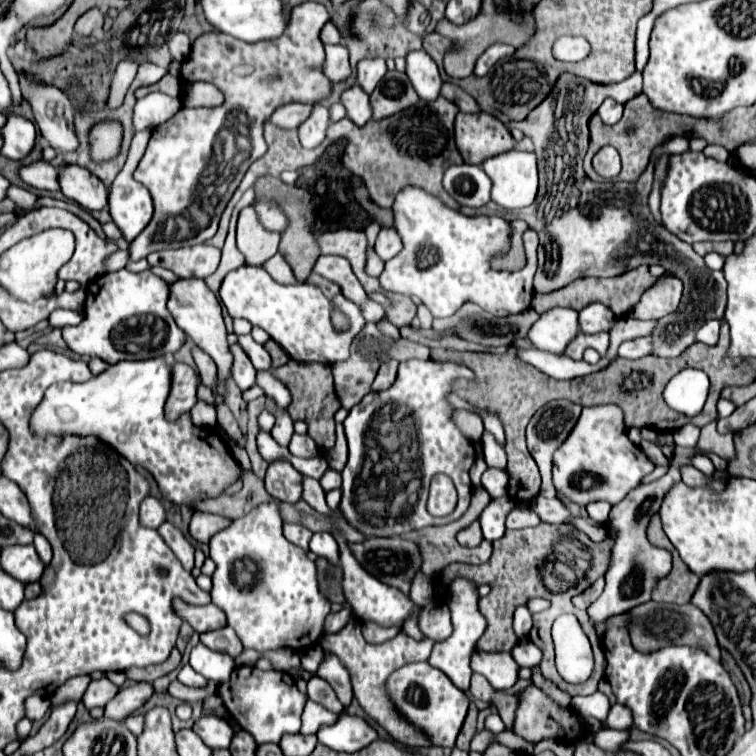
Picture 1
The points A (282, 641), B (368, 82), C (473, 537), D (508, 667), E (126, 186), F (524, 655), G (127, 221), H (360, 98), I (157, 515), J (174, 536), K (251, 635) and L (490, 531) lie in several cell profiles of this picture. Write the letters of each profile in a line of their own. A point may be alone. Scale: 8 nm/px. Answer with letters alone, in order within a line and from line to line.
A K
B
C
D
E G
F
H
I
J
L

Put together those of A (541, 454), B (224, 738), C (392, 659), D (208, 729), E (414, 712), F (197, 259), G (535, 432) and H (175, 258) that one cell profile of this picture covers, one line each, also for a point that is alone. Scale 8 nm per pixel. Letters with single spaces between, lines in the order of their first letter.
A G
B D
C
E
F H

